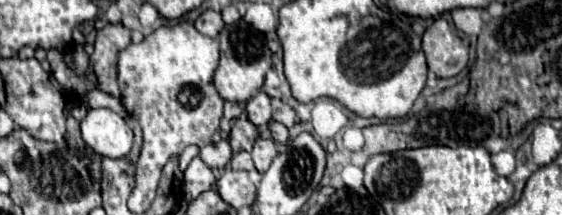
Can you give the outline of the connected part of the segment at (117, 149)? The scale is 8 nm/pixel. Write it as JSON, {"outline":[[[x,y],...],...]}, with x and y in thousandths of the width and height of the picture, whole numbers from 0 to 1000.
{"outline":[[[160,507],[142,591],[153,674],[181,730],[224,730],[235,693],[235,600],[196,507]]]}

